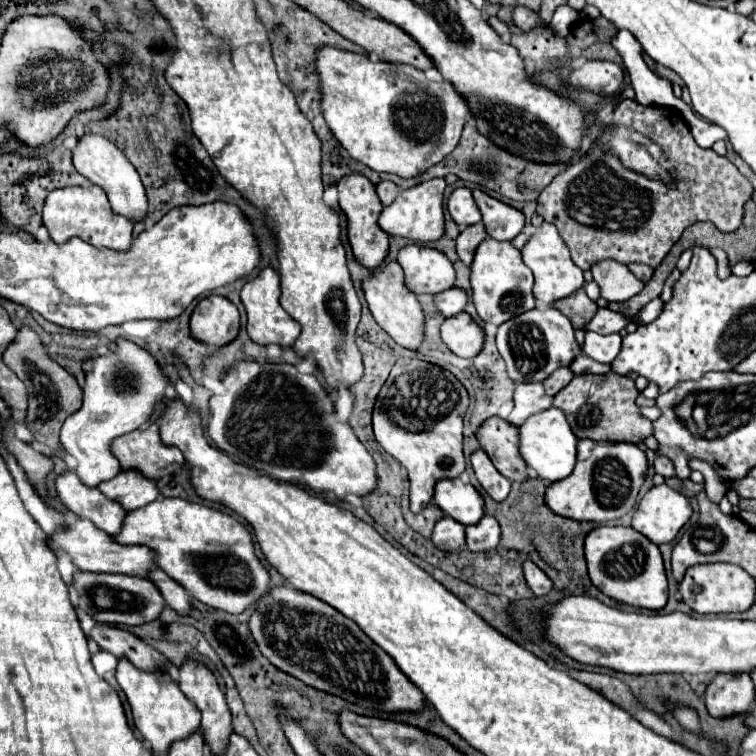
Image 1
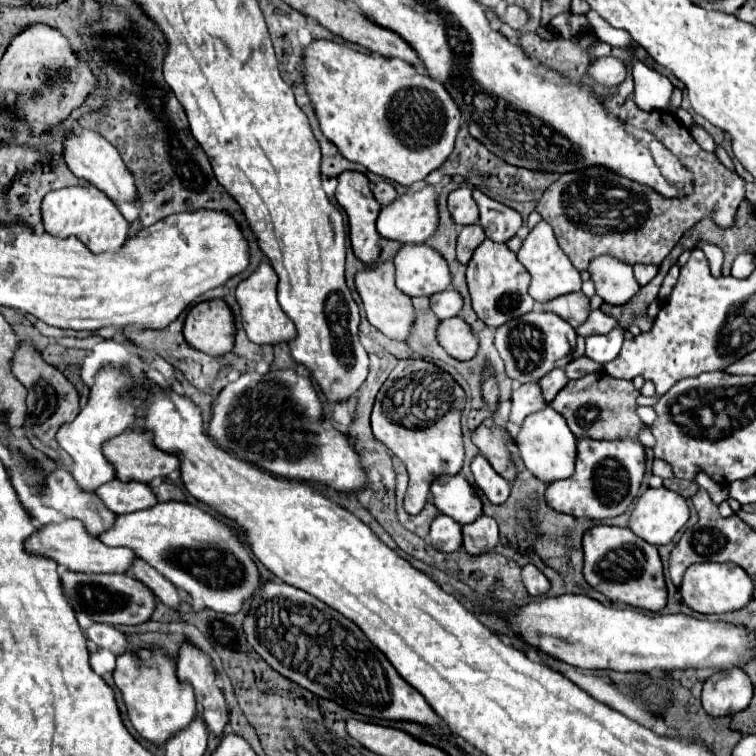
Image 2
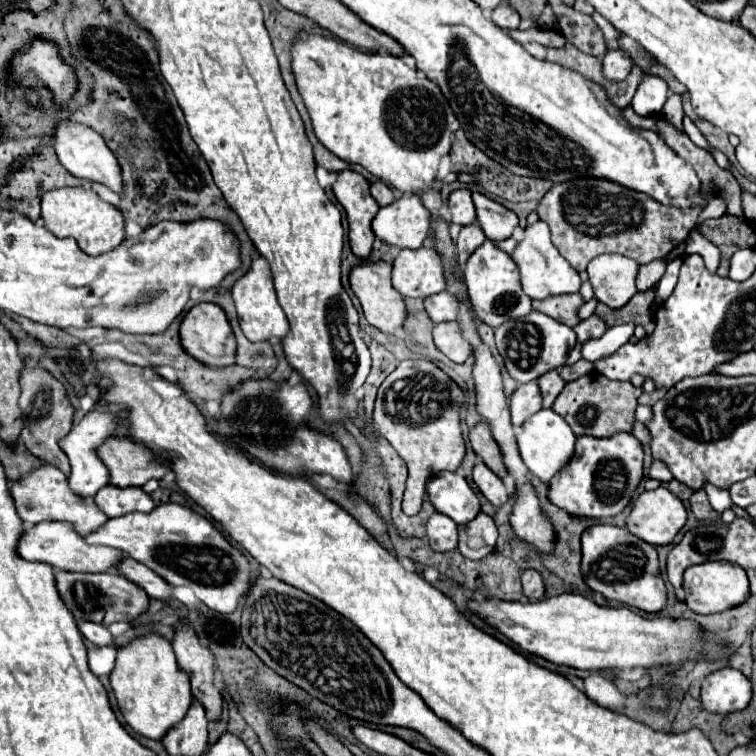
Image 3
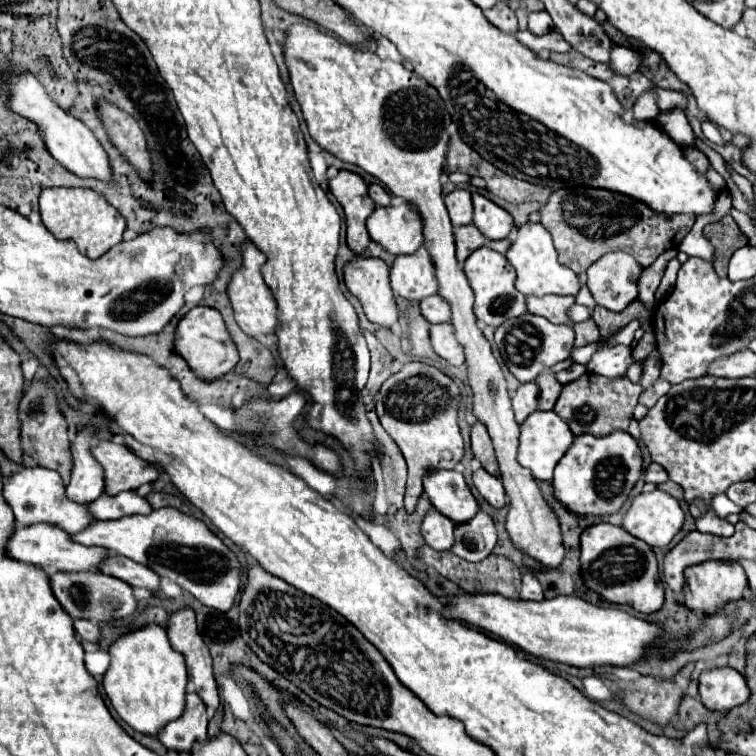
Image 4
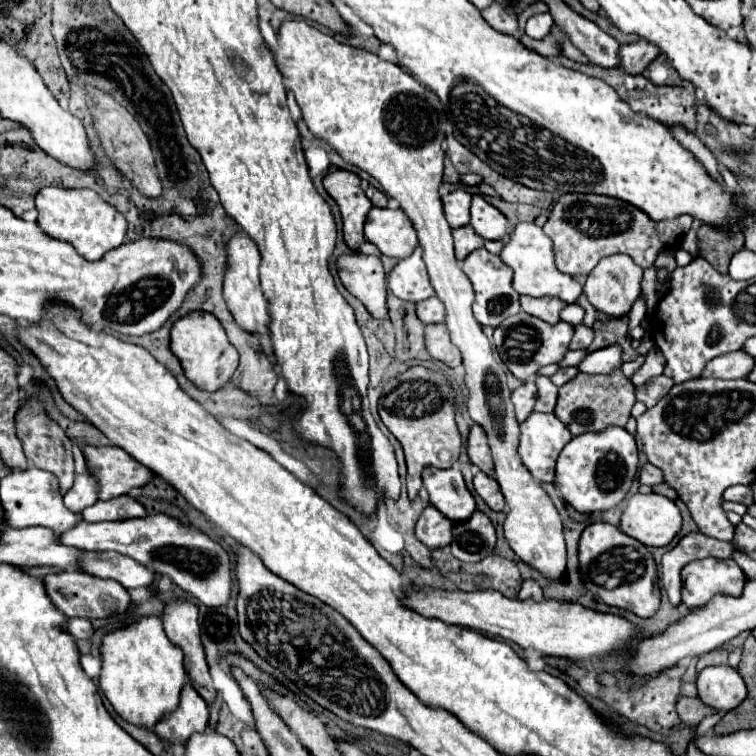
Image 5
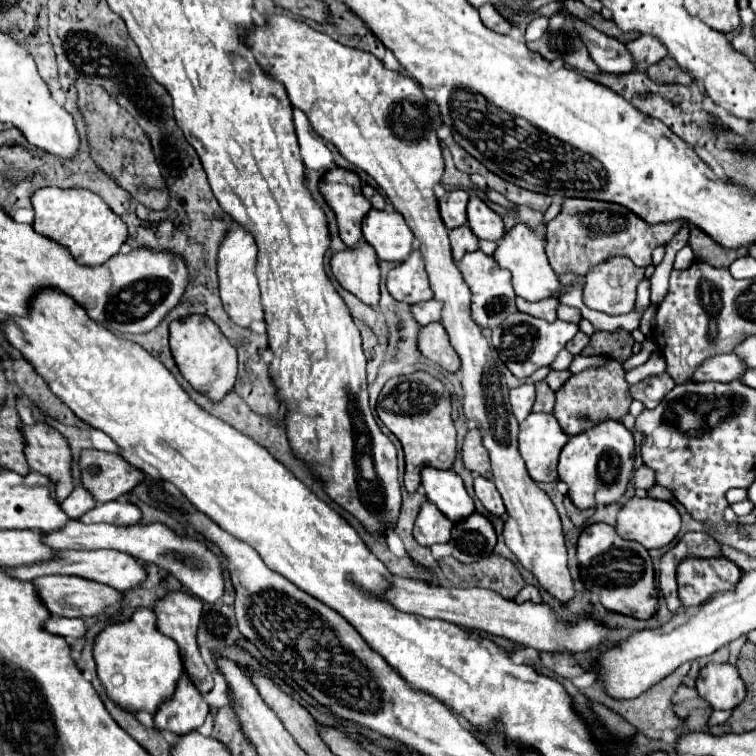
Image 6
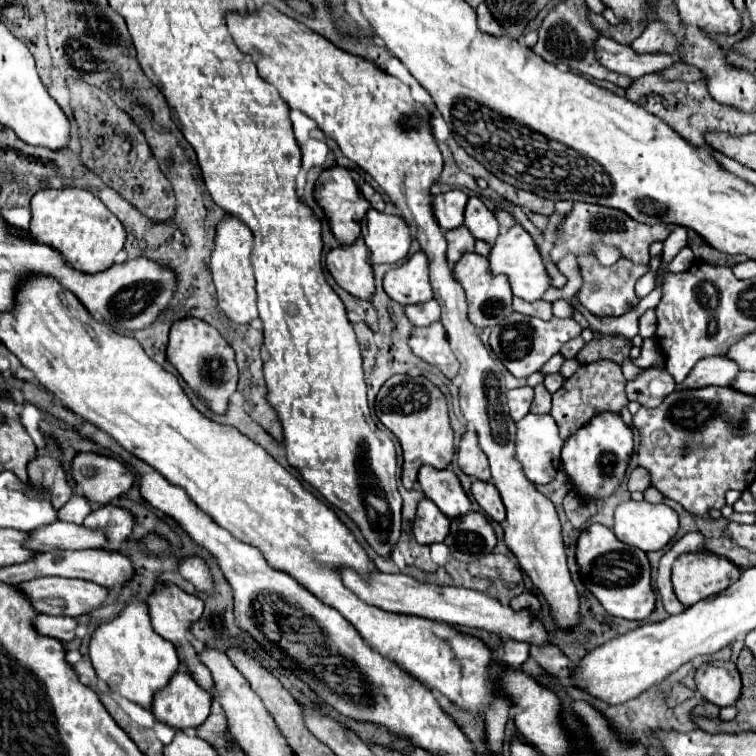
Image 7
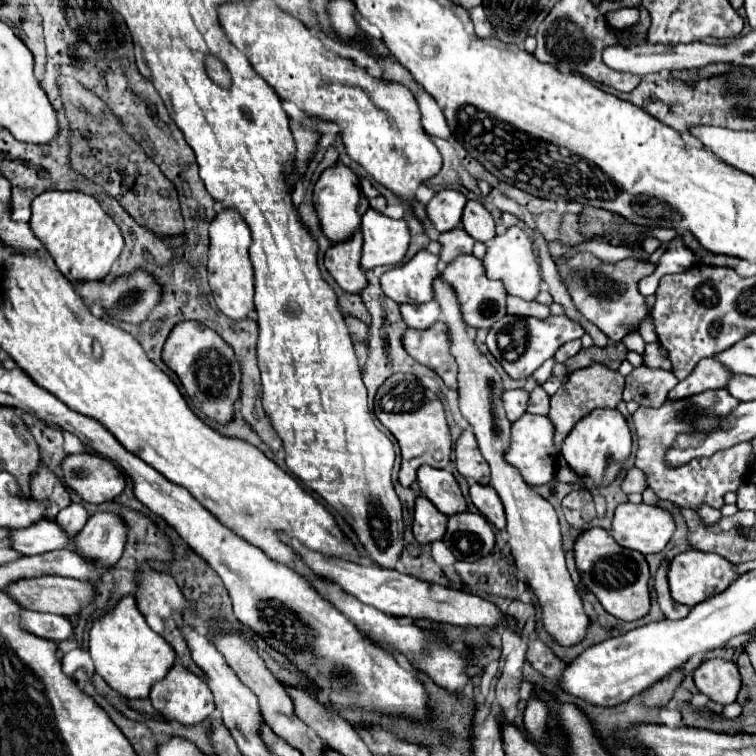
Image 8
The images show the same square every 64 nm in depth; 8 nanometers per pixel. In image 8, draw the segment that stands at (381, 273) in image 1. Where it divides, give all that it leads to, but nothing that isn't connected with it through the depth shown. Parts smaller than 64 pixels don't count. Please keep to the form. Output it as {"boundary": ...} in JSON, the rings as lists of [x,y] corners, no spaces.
{"boundary":[[[360,230],[348,242],[334,244],[326,250],[324,264],[338,286],[350,294],[360,294],[368,286],[364,268],[360,266],[362,258],[362,234]]]}

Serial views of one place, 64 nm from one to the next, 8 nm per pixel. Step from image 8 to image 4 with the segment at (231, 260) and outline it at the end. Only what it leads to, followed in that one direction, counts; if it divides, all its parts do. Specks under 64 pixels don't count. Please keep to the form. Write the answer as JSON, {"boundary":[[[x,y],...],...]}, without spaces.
{"boundary":[[[246,242],[242,252],[244,252],[244,266],[242,266],[242,270],[238,270],[232,276],[232,280],[228,284],[228,296],[230,296],[230,302],[234,308],[236,322],[242,328],[242,332],[252,338],[262,336],[262,334],[274,334],[280,328],[280,318],[278,318],[274,294],[268,288],[268,284],[262,280],[262,266],[266,262],[266,256],[262,256],[260,250],[252,242]]]}

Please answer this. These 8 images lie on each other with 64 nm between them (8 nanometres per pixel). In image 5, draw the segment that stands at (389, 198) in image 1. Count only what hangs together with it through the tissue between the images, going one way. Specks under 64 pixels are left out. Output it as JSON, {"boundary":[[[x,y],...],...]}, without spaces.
{"boundary":[[[368,186],[366,188],[366,196],[370,198],[370,202],[374,204],[374,206],[386,206],[388,204],[388,198],[386,198],[386,194],[382,194],[378,188],[374,188],[374,186]]]}

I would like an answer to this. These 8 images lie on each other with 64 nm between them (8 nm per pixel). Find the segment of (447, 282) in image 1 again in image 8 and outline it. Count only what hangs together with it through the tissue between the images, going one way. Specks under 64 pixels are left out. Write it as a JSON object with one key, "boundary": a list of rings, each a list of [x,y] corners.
{"boundary":[[[420,250],[406,264],[394,266],[380,278],[382,290],[398,304],[424,304],[434,298],[432,280],[438,274],[438,256]]]}

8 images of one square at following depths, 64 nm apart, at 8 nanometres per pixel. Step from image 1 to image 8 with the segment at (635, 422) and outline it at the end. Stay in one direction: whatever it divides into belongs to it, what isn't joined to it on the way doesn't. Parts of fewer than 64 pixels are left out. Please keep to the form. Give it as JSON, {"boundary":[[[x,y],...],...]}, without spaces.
{"boundary":[[[592,364],[588,368],[580,368],[574,370],[568,378],[566,384],[560,386],[560,390],[552,396],[550,402],[550,414],[548,418],[552,420],[554,428],[556,428],[556,444],[560,446],[564,442],[564,438],[570,434],[570,430],[584,418],[588,416],[592,410],[596,408],[616,408],[622,402],[622,390],[624,390],[624,376],[618,370],[610,370],[604,364]]]}

